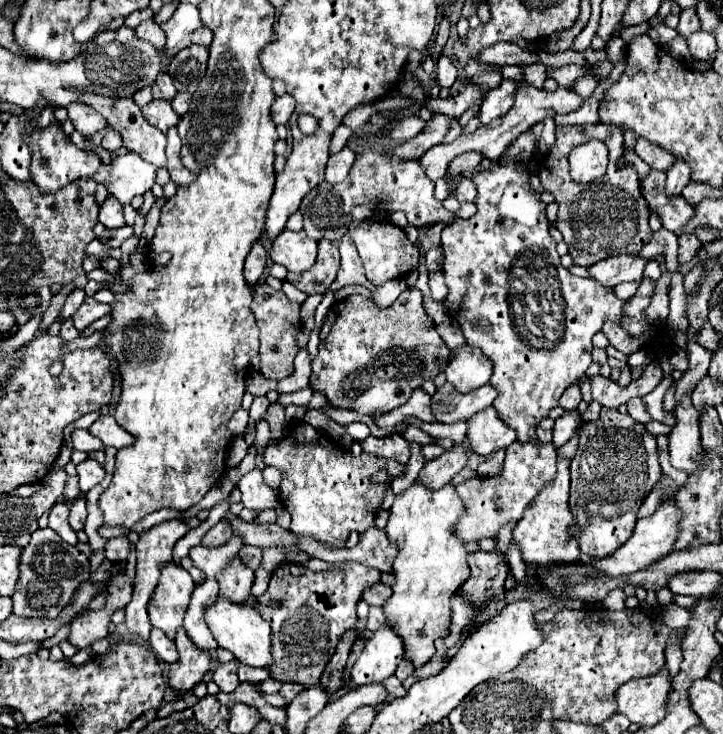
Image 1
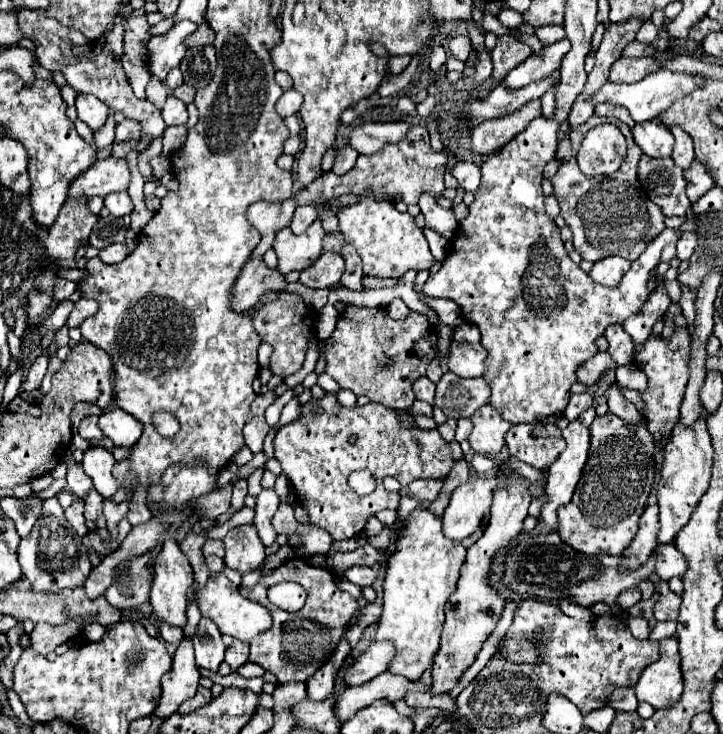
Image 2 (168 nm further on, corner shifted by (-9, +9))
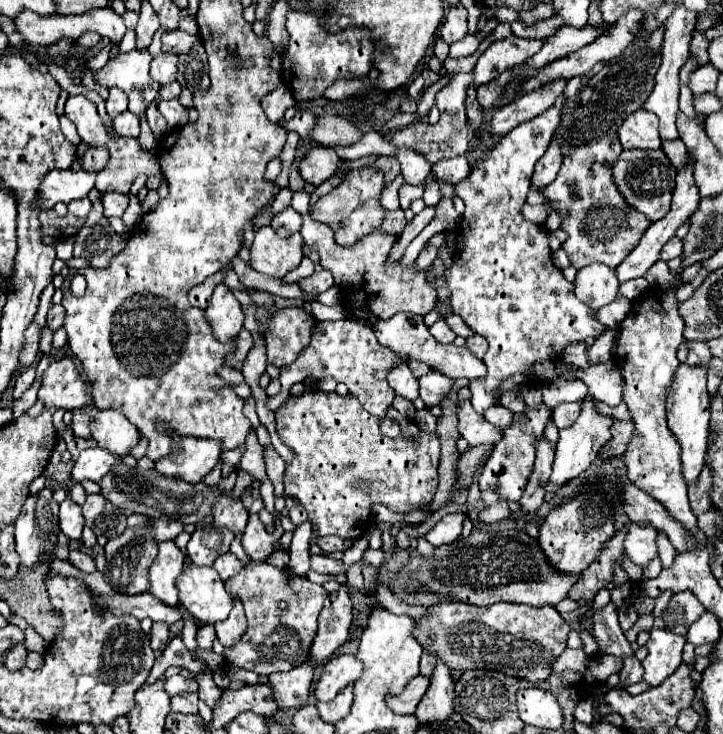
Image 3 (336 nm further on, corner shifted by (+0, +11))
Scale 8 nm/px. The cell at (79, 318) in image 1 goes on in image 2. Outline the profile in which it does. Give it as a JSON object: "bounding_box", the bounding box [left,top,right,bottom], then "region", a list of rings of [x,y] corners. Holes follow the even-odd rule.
{"bounding_box":[68,297,98,327],"region":[[[82,297],[78,303],[76,303],[76,307],[74,307],[74,311],[70,313],[70,319],[68,319],[68,327],[80,327],[82,325],[82,321],[84,319],[88,319],[90,315],[94,315],[98,311],[98,303],[94,301],[94,299],[86,299],[86,297]]]}

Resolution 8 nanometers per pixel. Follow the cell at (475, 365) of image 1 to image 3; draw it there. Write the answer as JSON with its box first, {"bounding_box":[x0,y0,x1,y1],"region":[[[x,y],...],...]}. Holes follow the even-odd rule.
{"bounding_box":[375,313,485,379],"region":[[[397,313],[389,321],[377,321],[375,325],[375,337],[381,345],[389,347],[395,355],[407,359],[407,361],[425,361],[431,365],[435,371],[445,373],[447,377],[465,377],[465,379],[483,379],[485,377],[485,363],[479,361],[467,347],[457,347],[453,343],[449,345],[439,345],[429,329],[423,323],[423,317],[417,315],[407,315],[407,313]]]}

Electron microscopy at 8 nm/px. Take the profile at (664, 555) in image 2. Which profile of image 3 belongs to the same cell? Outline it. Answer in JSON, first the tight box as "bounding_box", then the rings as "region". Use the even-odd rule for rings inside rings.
{"bounding_box":[625,521,657,565],"region":[[[627,521],[627,537],[625,537],[625,555],[635,563],[635,565],[647,565],[647,561],[651,561],[657,555],[657,531],[645,523],[635,523],[635,521]]]}

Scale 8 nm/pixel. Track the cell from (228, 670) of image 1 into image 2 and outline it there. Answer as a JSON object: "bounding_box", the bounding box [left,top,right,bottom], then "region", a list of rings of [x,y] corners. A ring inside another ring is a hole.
{"bounding_box":[226,639,248,673],"region":[[[234,639],[234,643],[226,649],[226,663],[236,673],[238,667],[242,667],[246,661],[248,661],[248,643],[238,643],[238,639]]]}

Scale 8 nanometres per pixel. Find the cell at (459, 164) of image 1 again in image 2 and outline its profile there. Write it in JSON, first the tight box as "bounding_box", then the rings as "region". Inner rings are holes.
{"bounding_box":[472,101,540,155],"region":[[[530,101],[520,111],[506,115],[502,119],[492,119],[490,123],[482,123],[482,127],[474,127],[472,131],[472,151],[478,155],[492,155],[500,151],[506,143],[510,143],[534,117],[538,117],[540,101]]]}

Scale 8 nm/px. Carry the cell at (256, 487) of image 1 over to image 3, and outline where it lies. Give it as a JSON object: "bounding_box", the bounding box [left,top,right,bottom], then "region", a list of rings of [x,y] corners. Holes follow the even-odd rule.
{"bounding_box":[243,515,277,563],"region":[[[251,515],[249,523],[245,527],[245,533],[243,533],[243,549],[245,549],[247,557],[251,561],[265,563],[271,557],[271,553],[275,551],[275,541],[277,541],[275,535],[269,535],[265,531],[259,517]]]}

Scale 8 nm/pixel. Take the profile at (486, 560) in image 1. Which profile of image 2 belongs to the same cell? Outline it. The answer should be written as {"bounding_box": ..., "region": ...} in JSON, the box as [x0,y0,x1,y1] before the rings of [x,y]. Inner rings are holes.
{"bounding_box":[432,479,530,693],"region":[[[522,479],[520,485],[516,483],[514,487],[502,487],[502,491],[494,495],[488,527],[484,529],[484,535],[472,547],[468,547],[468,557],[460,571],[458,589],[446,601],[446,623],[440,639],[440,651],[436,653],[432,665],[432,693],[450,693],[454,689],[456,681],[462,677],[462,671],[474,663],[484,641],[500,621],[506,599],[490,585],[492,565],[496,553],[506,549],[508,543],[522,531],[522,521],[528,515],[530,501],[530,495],[526,495],[526,479]]]}

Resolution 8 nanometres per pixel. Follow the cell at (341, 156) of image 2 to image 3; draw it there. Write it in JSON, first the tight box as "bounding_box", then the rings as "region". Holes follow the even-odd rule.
{"bounding_box":[299,147,341,187],"region":[[[315,147],[303,157],[303,161],[299,165],[299,175],[303,177],[305,183],[317,187],[335,173],[339,161],[341,159],[337,157],[337,153],[333,149]]]}

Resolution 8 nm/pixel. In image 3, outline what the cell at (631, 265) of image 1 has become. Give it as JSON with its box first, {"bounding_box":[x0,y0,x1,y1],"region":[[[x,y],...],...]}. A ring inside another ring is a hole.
{"bounding_box":[573,265,619,309],"region":[[[589,265],[585,269],[579,269],[573,287],[577,299],[591,309],[601,309],[603,305],[609,305],[619,293],[615,271],[605,265]]]}

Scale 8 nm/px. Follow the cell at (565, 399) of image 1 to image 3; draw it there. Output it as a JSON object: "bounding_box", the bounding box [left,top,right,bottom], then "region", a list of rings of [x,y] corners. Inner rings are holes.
{"bounding_box":[553,403,581,429],"region":[[[563,403],[559,407],[553,409],[553,423],[557,429],[565,429],[569,425],[575,423],[577,415],[579,415],[579,409],[581,409],[581,403]]]}

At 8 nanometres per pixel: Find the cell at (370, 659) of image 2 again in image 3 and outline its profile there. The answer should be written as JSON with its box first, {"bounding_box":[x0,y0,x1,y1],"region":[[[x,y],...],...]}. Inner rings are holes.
{"bounding_box":[313,655,361,701],"region":[[[339,655],[325,663],[315,687],[313,695],[317,701],[331,701],[345,685],[353,685],[361,675],[361,663],[355,655]]]}

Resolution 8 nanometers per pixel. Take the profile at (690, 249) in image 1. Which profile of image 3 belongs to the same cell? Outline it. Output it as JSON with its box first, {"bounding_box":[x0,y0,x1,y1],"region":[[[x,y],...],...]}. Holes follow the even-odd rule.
{"bounding_box":[661,237,683,261],"region":[[[671,237],[661,249],[663,261],[669,261],[669,259],[675,259],[675,257],[681,257],[681,255],[683,255],[683,243],[681,243],[679,237]]]}

